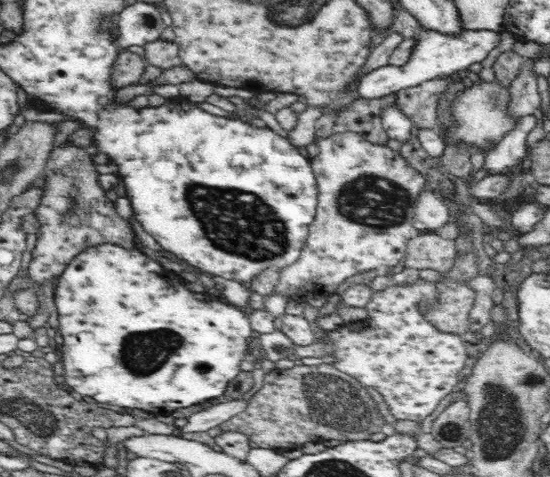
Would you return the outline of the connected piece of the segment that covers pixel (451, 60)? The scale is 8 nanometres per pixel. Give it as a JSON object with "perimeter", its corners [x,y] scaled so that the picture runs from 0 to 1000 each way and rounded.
{"perimeter":[[[762,61],[745,126],[733,140],[696,138],[660,157],[649,174],[658,210],[673,212],[705,197],[720,197],[740,182],[753,182],[796,159],[836,157],[864,132],[878,130],[898,99],[909,94],[909,69],[898,65],[842,65],[833,75],[796,65]]]}

